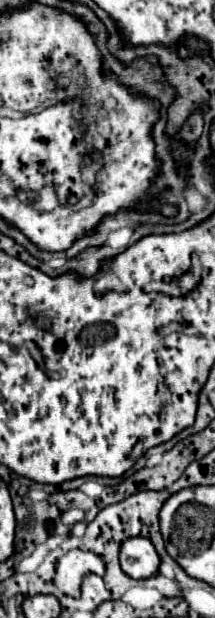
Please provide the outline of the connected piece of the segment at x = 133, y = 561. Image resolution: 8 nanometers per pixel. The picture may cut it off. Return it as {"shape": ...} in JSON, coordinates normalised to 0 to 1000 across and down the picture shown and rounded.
{"shape":[[[605,869],[558,885],[567,924],[614,937],[688,937],[735,927],[735,895],[698,872]]]}

